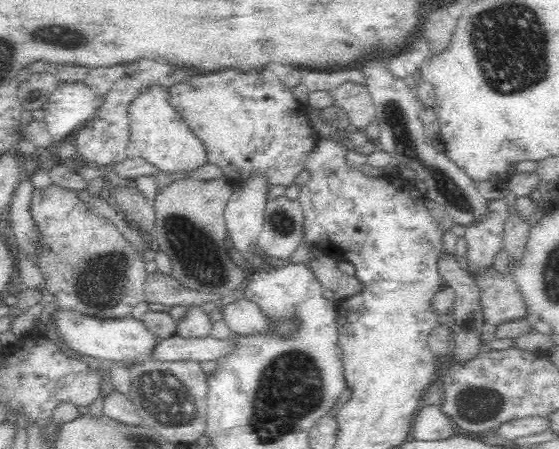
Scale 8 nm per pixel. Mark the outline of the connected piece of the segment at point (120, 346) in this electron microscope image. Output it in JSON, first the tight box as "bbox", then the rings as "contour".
{"bbox":[54,309,179,365],"contour":[[[60,309],[54,315],[58,324],[59,334],[62,344],[67,344],[69,348],[75,350],[76,354],[87,355],[89,358],[110,360],[119,365],[143,365],[147,360],[155,359],[155,353],[159,351],[159,345],[163,345],[165,339],[179,336],[177,331],[161,338],[159,334],[147,327],[142,319],[135,319],[131,314],[126,317],[102,319],[89,317],[73,312],[61,312]]]}

